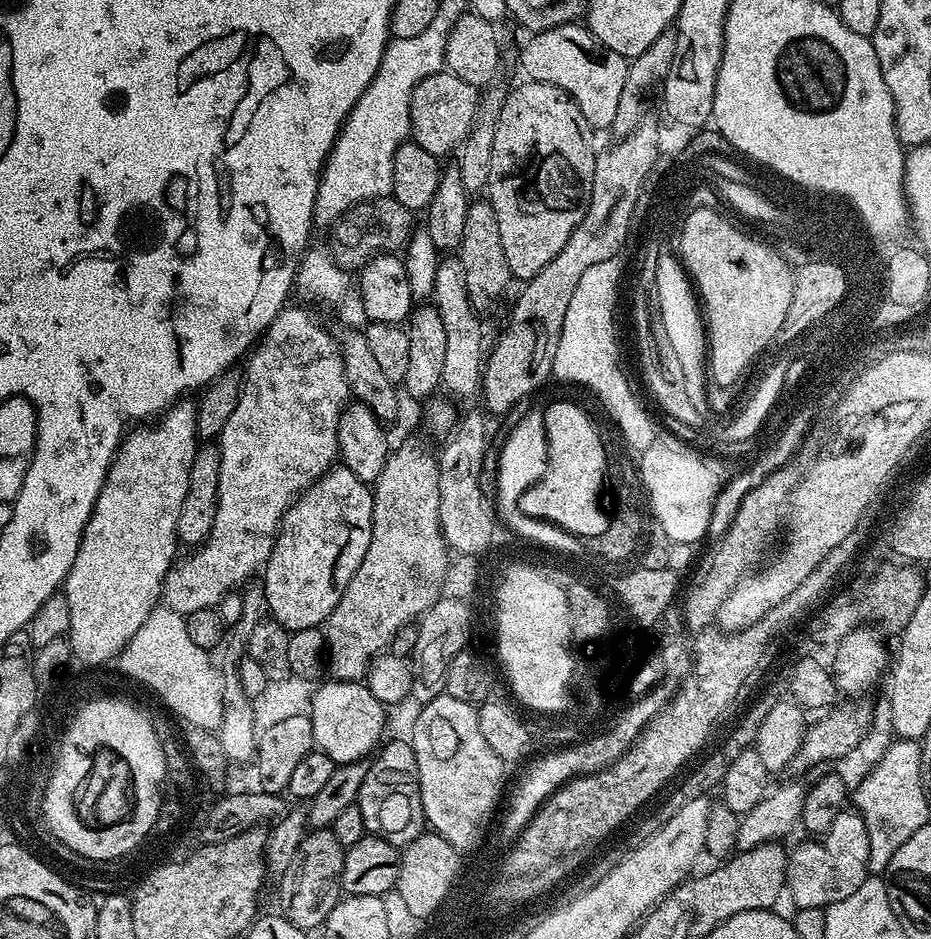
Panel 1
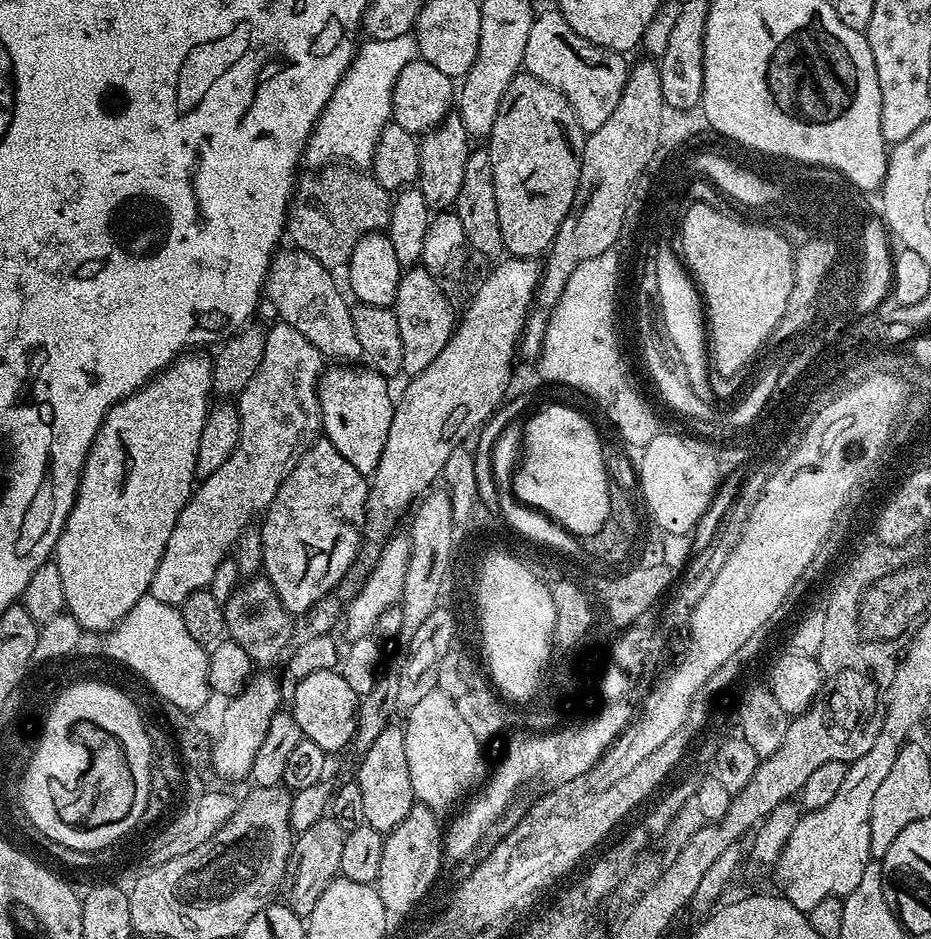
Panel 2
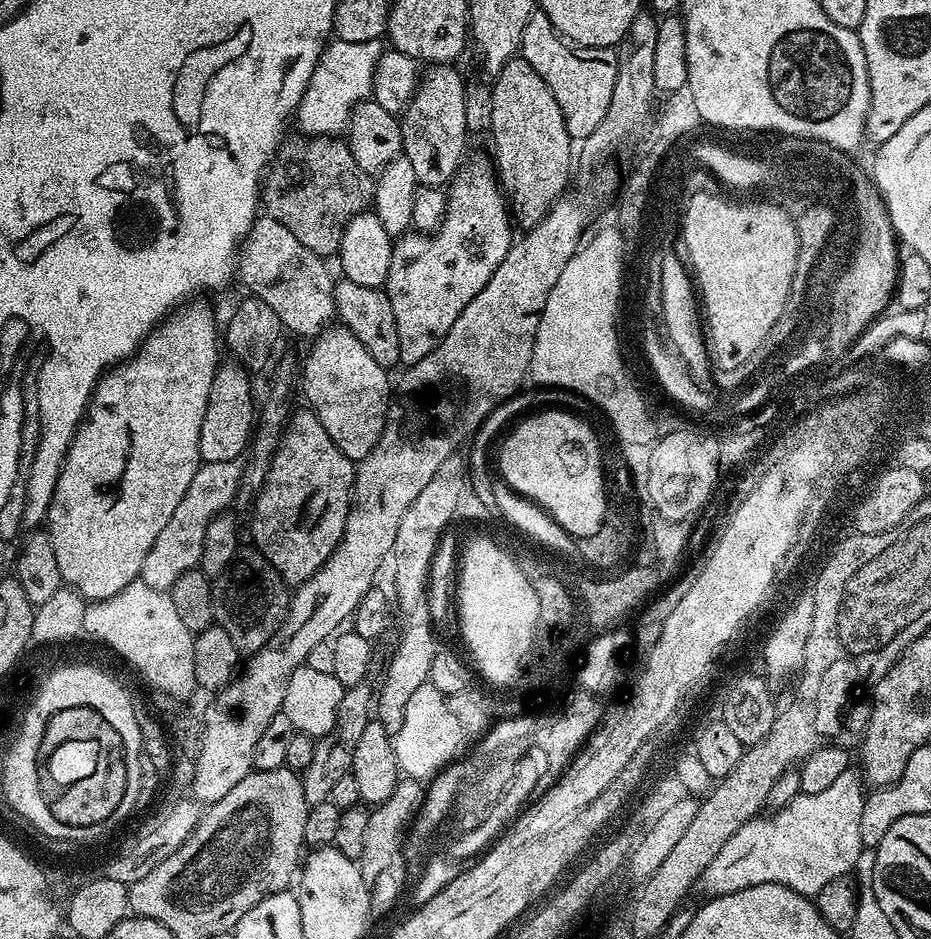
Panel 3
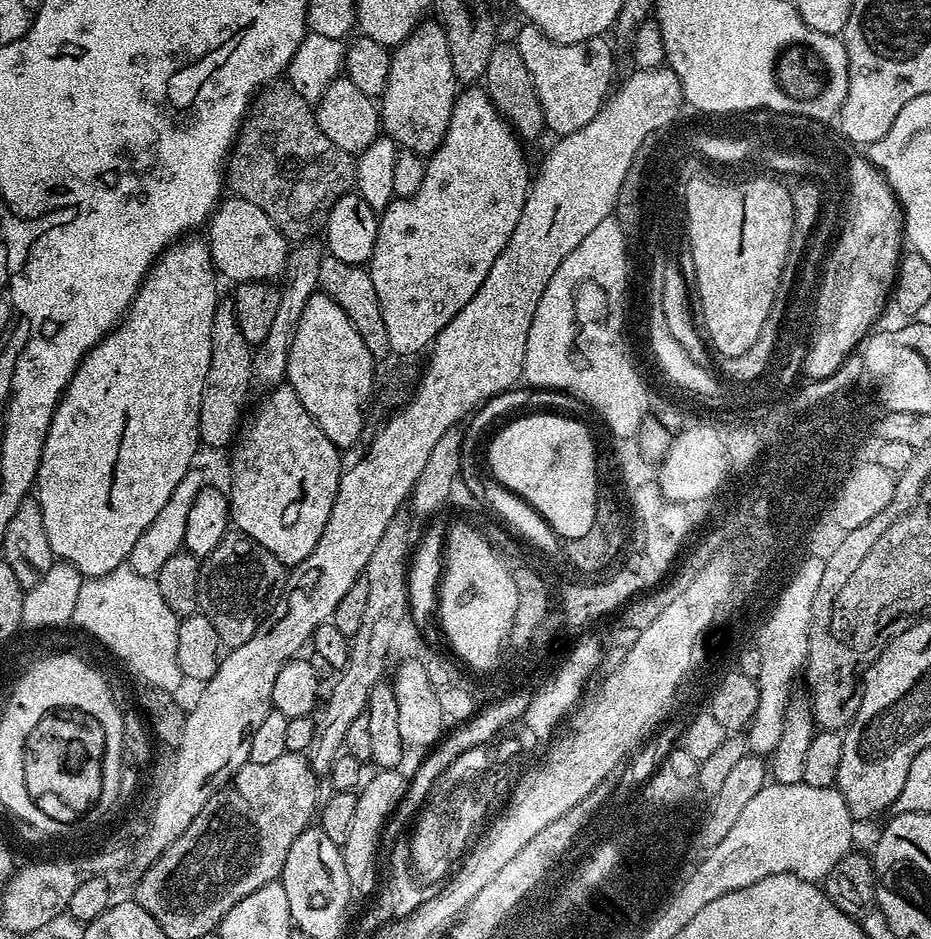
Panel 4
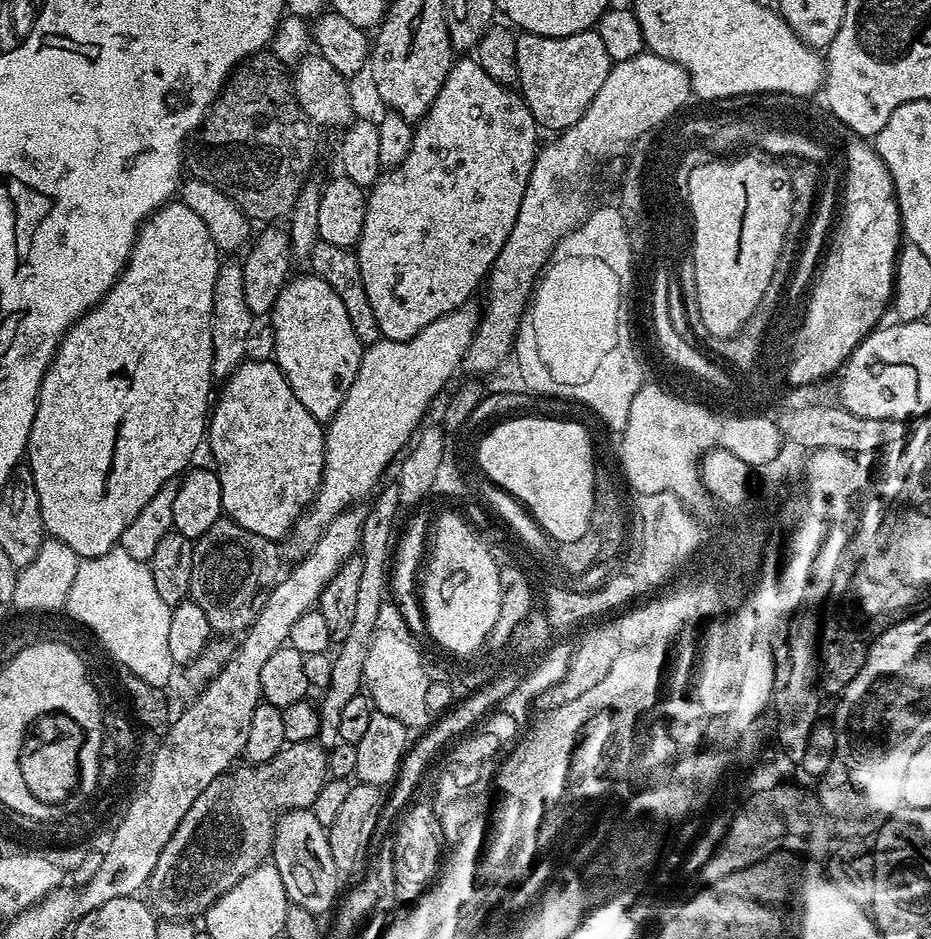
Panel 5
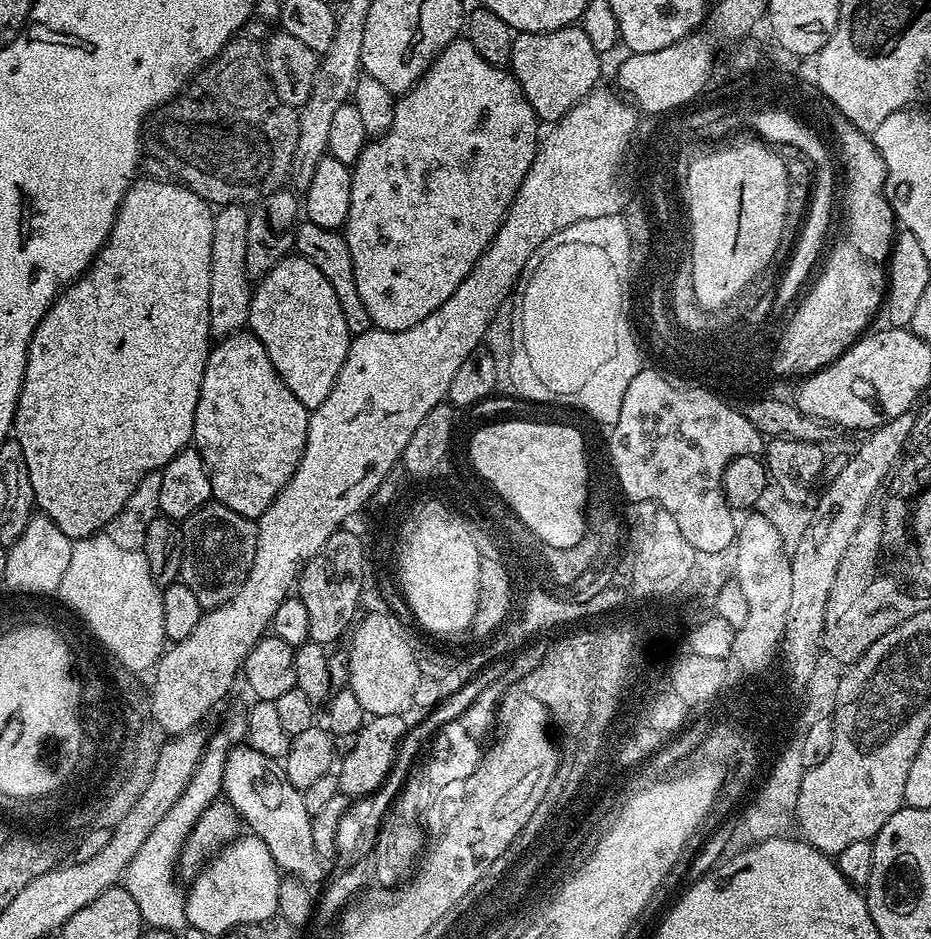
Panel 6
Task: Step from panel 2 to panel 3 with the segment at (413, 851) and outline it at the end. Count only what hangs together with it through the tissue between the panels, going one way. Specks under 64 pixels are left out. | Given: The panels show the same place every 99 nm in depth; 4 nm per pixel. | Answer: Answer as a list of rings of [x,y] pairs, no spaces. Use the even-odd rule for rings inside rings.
[[[400,778],[397,779],[394,794],[369,811],[366,838],[362,842],[358,863],[362,882],[366,882],[370,894],[373,917],[386,915],[404,892],[404,883],[408,880],[408,868],[404,865],[404,832],[406,836],[406,829],[415,821],[424,793],[421,781]]]

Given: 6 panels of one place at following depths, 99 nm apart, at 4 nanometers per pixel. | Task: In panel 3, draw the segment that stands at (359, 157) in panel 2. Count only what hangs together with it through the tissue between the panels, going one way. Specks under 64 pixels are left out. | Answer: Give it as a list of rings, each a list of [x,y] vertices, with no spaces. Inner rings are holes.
[[[333,39],[325,47],[316,63],[314,74],[302,94],[302,102],[296,108],[294,124],[301,128],[305,137],[339,137],[348,127],[352,109],[361,100],[372,95],[372,79],[376,64],[380,60],[382,44],[380,40],[370,42],[342,42]]]

